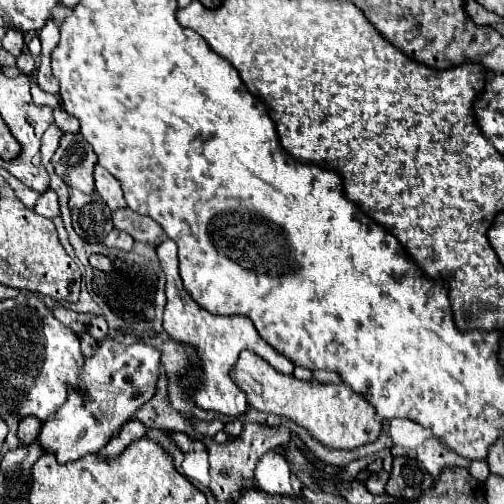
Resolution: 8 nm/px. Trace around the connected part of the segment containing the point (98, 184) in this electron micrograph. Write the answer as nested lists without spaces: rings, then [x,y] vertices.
[[[99,165],[95,167],[95,191],[101,195],[101,199],[107,203],[107,207],[111,211],[127,207],[119,181],[107,169],[103,169]]]

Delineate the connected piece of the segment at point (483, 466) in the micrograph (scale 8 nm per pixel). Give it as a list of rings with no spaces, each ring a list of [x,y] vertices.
[[[471,461],[471,467],[469,467],[469,473],[479,481],[483,483],[487,477],[489,477],[489,471],[487,471],[487,463],[485,461]]]

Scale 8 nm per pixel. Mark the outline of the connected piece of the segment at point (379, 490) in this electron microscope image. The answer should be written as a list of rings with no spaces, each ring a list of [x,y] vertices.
[[[381,469],[381,471],[373,473],[373,475],[369,475],[369,479],[365,481],[365,487],[373,495],[385,495],[385,483],[387,483],[387,479],[389,479],[389,473]]]

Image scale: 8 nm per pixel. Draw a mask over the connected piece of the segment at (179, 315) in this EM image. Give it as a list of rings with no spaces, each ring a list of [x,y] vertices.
[[[167,239],[165,243],[161,243],[157,247],[157,255],[161,261],[161,269],[167,277],[167,289],[165,289],[167,305],[165,305],[163,327],[175,341],[183,343],[185,347],[195,349],[199,355],[201,367],[203,367],[203,383],[197,389],[193,389],[193,393],[191,393],[195,403],[201,409],[211,409],[215,413],[223,413],[223,415],[231,415],[231,417],[243,415],[247,409],[247,399],[241,393],[241,389],[235,385],[235,381],[229,379],[229,371],[237,363],[237,357],[243,349],[249,349],[249,351],[261,355],[265,361],[275,365],[277,371],[283,371],[285,375],[291,375],[295,365],[285,355],[275,353],[275,349],[267,341],[263,341],[263,337],[257,333],[251,319],[247,319],[245,315],[233,315],[233,317],[213,315],[193,301],[193,297],[185,291],[185,287],[181,283],[177,245],[171,239]]]

